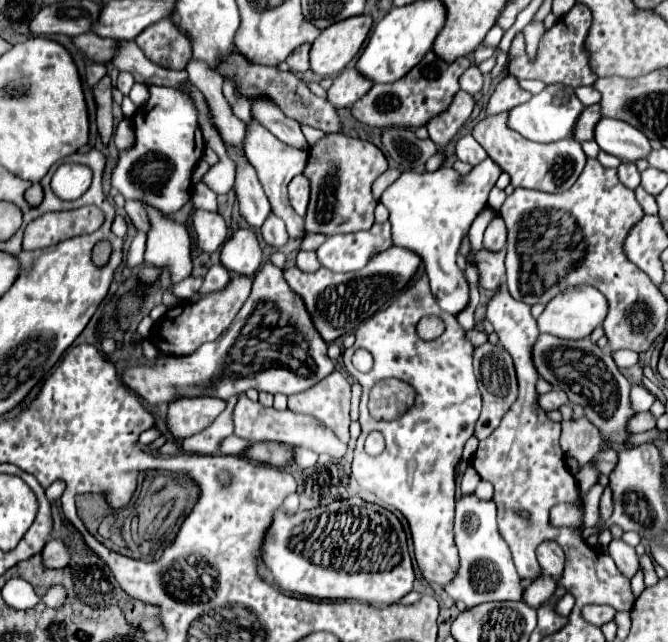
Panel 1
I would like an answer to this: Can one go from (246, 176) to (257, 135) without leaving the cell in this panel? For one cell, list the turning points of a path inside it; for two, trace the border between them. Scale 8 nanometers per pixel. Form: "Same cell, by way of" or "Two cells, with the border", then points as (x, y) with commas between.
Two cells, with the border (243, 150), (250, 165), (256, 170), (258, 181), (271, 205), (272, 214)

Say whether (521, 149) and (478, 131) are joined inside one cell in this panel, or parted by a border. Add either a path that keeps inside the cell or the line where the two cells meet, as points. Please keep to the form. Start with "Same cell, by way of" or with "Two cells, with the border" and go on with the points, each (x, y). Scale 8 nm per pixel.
Same cell, by way of (518, 149), (493, 123)

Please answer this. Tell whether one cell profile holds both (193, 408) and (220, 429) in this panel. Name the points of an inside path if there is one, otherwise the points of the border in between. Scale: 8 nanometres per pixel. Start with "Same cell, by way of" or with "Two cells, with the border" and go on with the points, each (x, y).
Two cells, with the border (182, 442), (185, 438), (197, 435), (204, 429), (207, 429), (220, 416), (220, 413), (223, 413), (225, 404)

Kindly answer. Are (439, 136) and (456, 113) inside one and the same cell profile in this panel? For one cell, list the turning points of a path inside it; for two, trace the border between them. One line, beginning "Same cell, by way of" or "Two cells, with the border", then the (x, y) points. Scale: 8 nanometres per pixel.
Same cell, by way of (456, 125)

